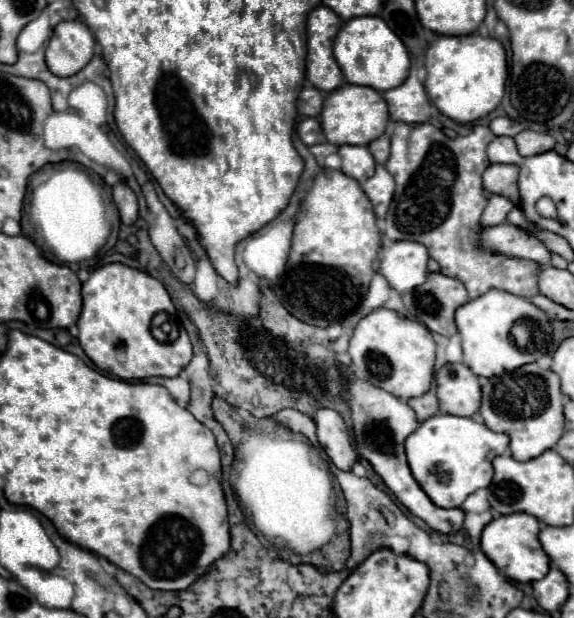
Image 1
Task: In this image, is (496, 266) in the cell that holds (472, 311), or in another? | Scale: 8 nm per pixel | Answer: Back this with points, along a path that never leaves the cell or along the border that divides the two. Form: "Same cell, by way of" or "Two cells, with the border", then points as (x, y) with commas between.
Two cells, with the border (475, 298), (484, 296), (493, 288), (498, 288), (515, 296), (522, 296), (532, 300)

